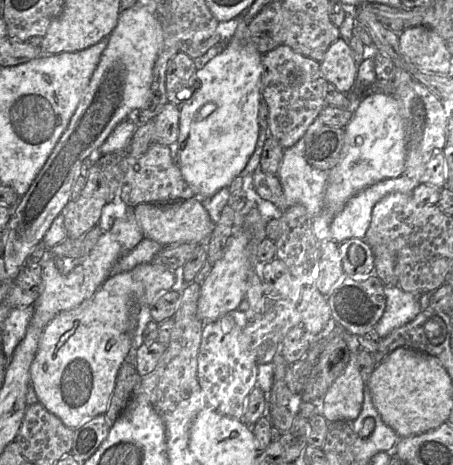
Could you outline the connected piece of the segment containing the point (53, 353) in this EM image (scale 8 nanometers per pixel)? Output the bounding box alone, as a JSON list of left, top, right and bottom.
[30,263,176,431]

